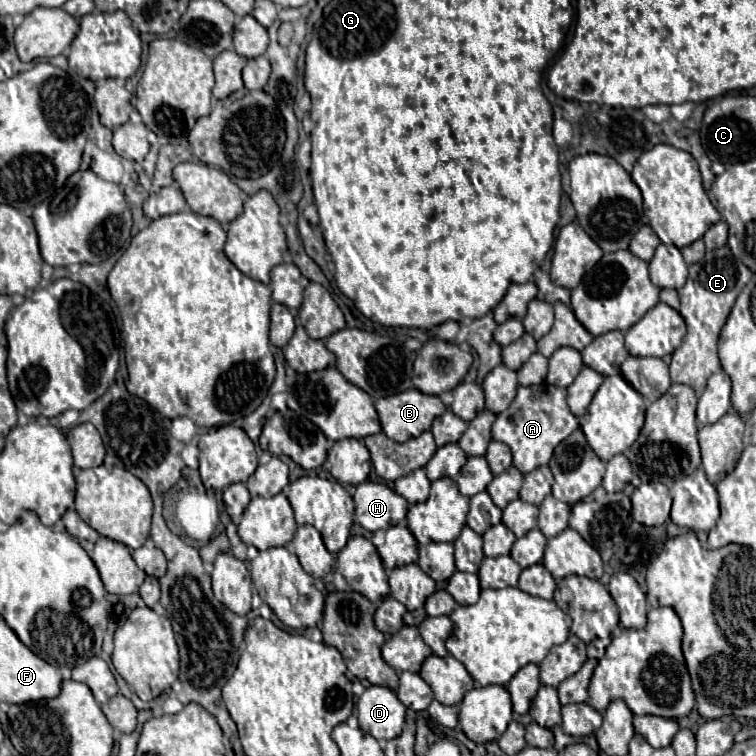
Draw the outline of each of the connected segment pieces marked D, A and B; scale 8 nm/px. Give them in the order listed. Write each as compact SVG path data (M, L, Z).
M371 685L357 701L357 717L361 731L375 739L395 739L403 731L405 705L391 689Z
M547 383L519 387L517 397L509 405L509 409L497 415L493 423L493 439L511 447L513 465L523 475L529 473L531 469L547 465L553 455L553 449L579 427L579 419L567 409L565 397L567 397L565 389Z
M417 389L381 397L375 401L383 433L397 443L405 443L431 429L435 417L443 415L447 407L437 395L425 395Z

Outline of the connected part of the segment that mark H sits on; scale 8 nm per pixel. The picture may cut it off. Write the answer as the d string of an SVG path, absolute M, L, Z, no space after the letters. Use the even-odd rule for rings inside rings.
M363 481L361 485L357 485L353 501L355 523L371 533L399 525L407 515L407 501L385 483Z

